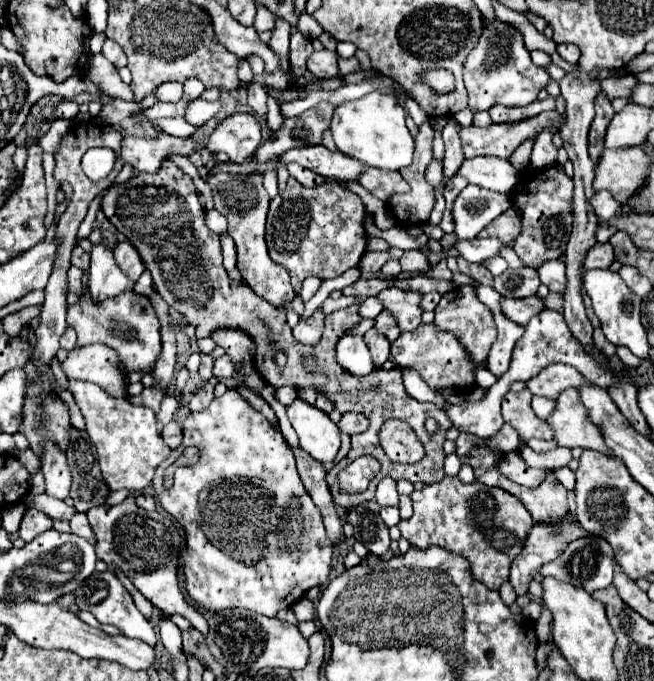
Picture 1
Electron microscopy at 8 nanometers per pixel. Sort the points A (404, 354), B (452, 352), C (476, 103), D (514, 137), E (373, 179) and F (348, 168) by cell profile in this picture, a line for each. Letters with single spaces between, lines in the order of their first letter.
A B
C
D
E
F

